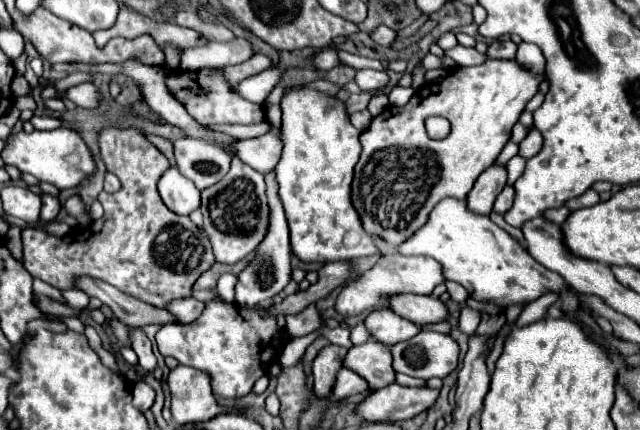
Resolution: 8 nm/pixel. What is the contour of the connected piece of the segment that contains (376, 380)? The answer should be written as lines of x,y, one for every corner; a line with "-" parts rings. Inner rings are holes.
368,340
366,344
352,346
344,360
344,366
358,372
368,380
370,388
378,390
394,382
396,372
392,370
392,352
388,346
376,340

